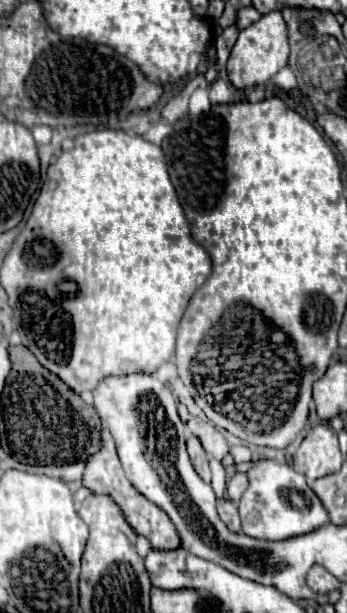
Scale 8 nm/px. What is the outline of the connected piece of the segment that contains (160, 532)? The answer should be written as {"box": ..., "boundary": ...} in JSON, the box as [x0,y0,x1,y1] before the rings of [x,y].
{"box":[82,427,180,551],"boundary":[[[104,427],[102,429],[102,449],[92,455],[92,459],[88,459],[84,475],[82,475],[82,485],[88,487],[94,495],[112,495],[112,499],[118,503],[118,507],[124,511],[124,517],[128,519],[128,525],[142,537],[146,537],[152,543],[152,549],[158,551],[172,551],[180,547],[180,535],[176,531],[176,525],[172,523],[172,519],[168,517],[166,511],[162,511],[158,505],[154,505],[152,501],[148,501],[144,495],[140,495],[134,485],[126,479],[124,469],[118,461],[116,455],[116,447],[114,447],[114,439],[110,435],[110,431]]]}

